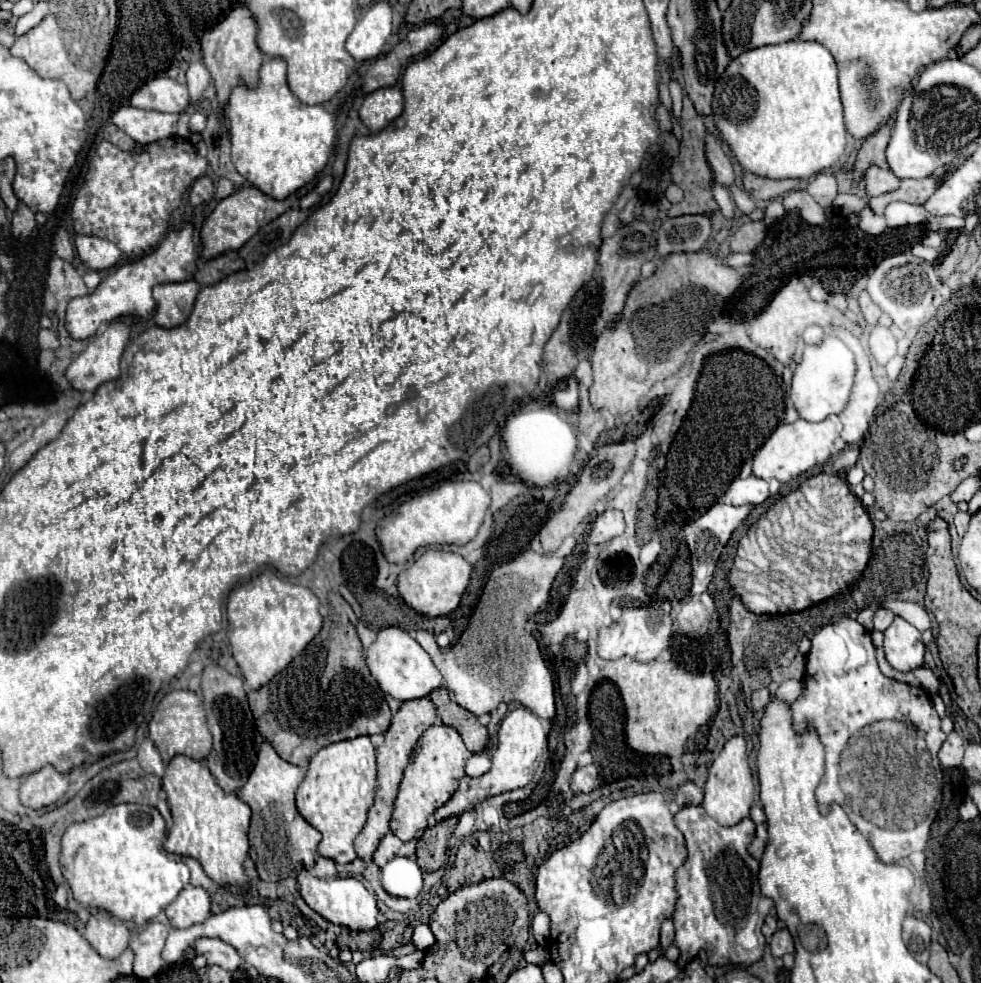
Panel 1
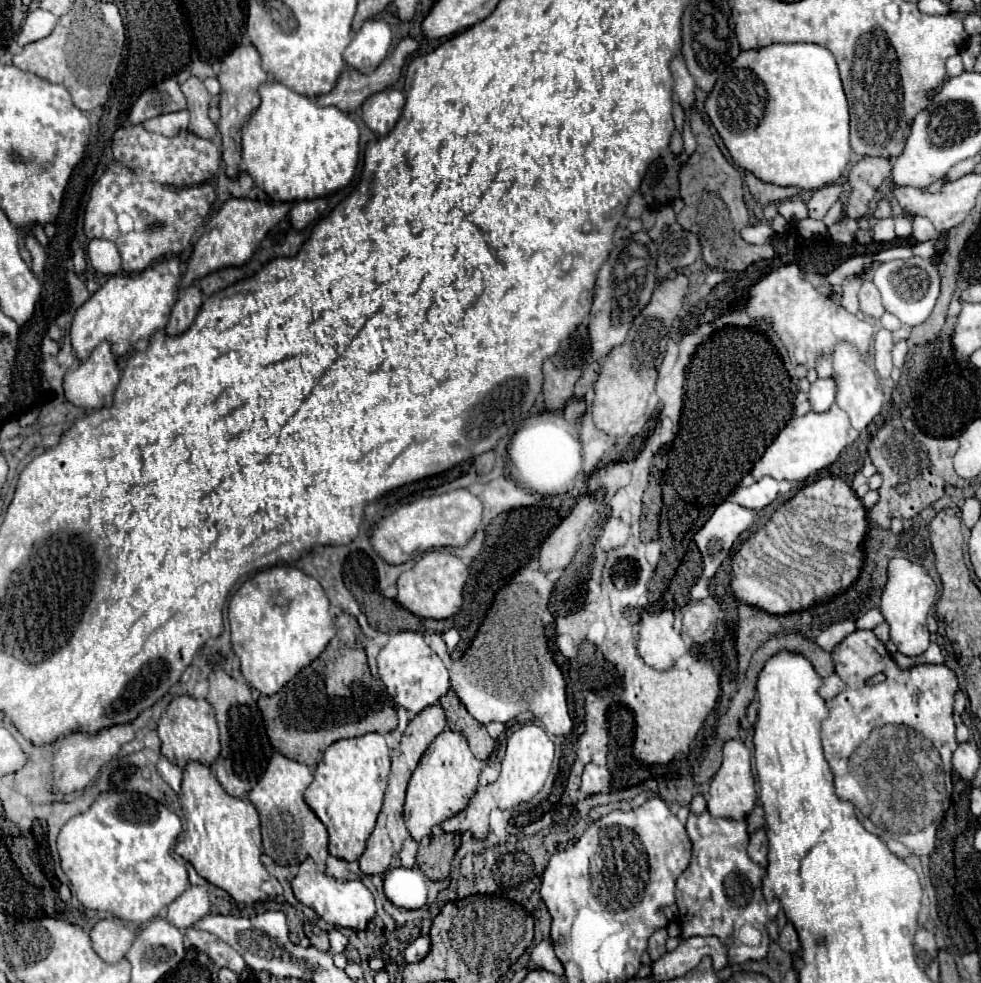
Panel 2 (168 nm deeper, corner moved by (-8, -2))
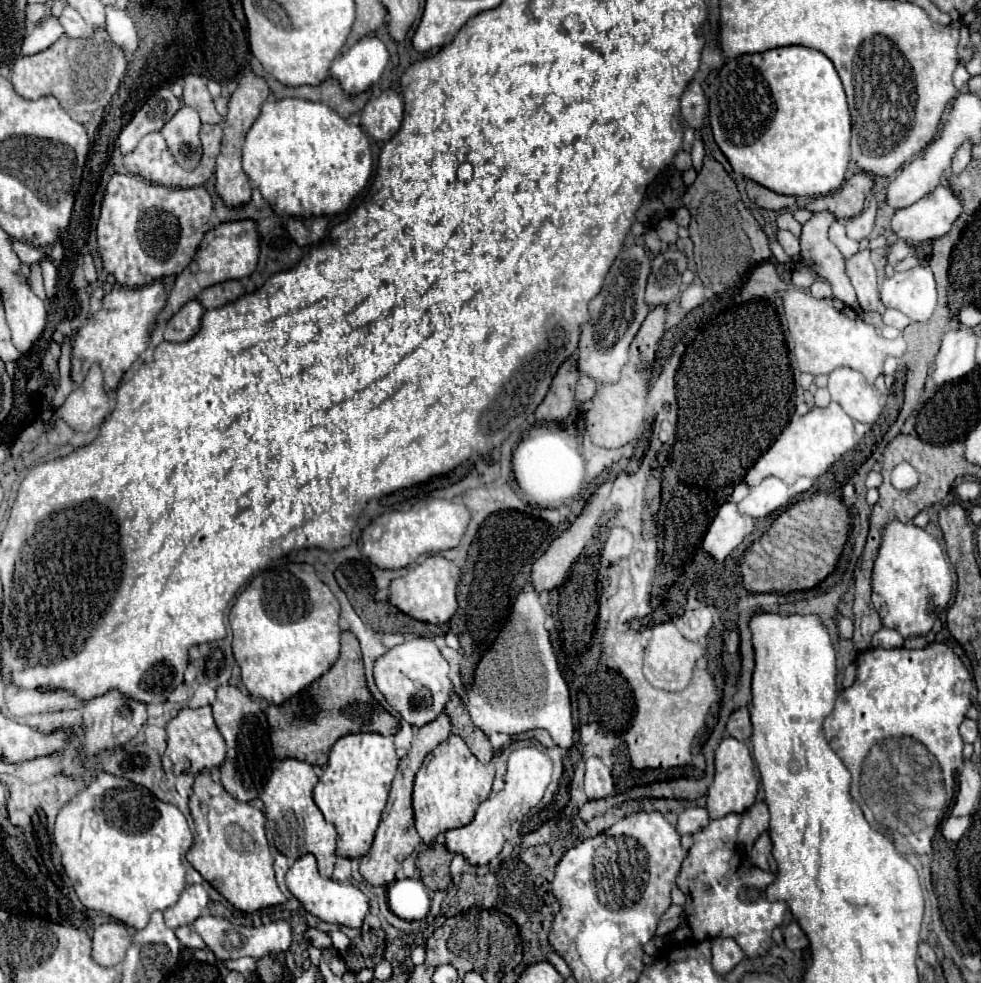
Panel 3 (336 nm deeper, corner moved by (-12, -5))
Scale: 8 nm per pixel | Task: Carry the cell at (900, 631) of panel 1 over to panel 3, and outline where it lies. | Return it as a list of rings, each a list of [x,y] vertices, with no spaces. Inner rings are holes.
[[[892,521],[884,529],[882,537],[882,547],[878,551],[878,557],[874,561],[874,571],[872,571],[872,603],[882,617],[882,623],[890,629],[896,629],[904,639],[910,637],[924,637],[930,633],[938,613],[942,613],[952,597],[952,577],[950,577],[950,565],[946,563],[946,557],[938,545],[938,541],[926,533],[920,527],[914,527],[912,523],[900,523]]]

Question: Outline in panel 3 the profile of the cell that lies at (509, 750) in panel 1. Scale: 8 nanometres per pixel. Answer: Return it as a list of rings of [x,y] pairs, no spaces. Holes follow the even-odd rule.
[[[526,745],[526,747],[514,749],[508,757],[508,771],[504,777],[504,781],[506,781],[504,789],[490,795],[486,801],[482,801],[480,807],[476,809],[476,817],[468,825],[446,831],[448,851],[464,855],[474,865],[490,863],[490,859],[494,859],[502,851],[502,845],[504,845],[502,827],[524,817],[544,797],[544,791],[546,791],[550,777],[552,777],[552,765],[554,763],[552,763],[550,755],[542,747]]]

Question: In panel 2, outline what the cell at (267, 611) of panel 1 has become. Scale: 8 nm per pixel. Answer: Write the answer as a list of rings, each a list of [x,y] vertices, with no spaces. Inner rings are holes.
[[[272,566],[248,578],[228,604],[228,620],[242,676],[264,696],[282,690],[324,652],[336,634],[322,586],[294,566]]]

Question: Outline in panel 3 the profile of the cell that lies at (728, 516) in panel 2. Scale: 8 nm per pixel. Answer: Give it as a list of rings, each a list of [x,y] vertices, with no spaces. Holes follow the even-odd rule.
[[[728,501],[718,509],[718,515],[702,541],[702,549],[708,551],[716,561],[724,561],[752,531],[754,519],[750,519],[750,515],[742,515],[736,505]]]

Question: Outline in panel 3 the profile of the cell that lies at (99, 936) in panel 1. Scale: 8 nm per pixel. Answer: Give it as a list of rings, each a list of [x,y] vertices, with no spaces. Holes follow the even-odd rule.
[[[110,921],[92,933],[92,957],[102,967],[118,967],[130,947],[130,931],[120,921]]]

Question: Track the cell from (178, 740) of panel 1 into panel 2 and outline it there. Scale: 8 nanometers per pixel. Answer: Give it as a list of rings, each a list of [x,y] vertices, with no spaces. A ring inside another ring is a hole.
[[[192,696],[174,698],[170,702],[166,714],[162,714],[156,730],[162,740],[162,748],[160,748],[162,756],[180,768],[184,768],[192,760],[202,762],[202,764],[212,764],[220,754],[218,726],[216,726],[216,718],[214,718],[214,710],[202,698],[200,700],[192,698]]]

